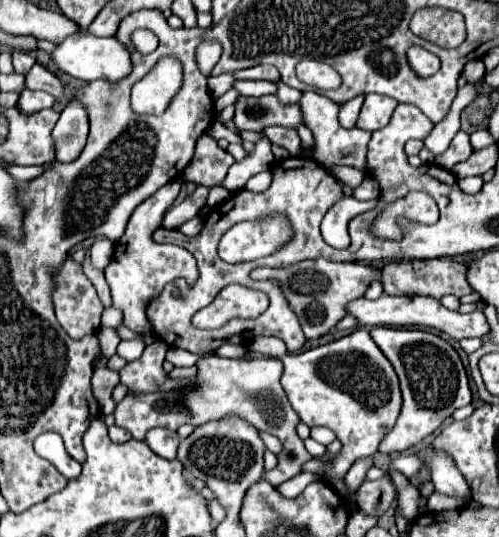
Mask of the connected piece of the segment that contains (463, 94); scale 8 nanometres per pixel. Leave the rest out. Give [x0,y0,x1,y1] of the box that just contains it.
[449,83,475,115]

